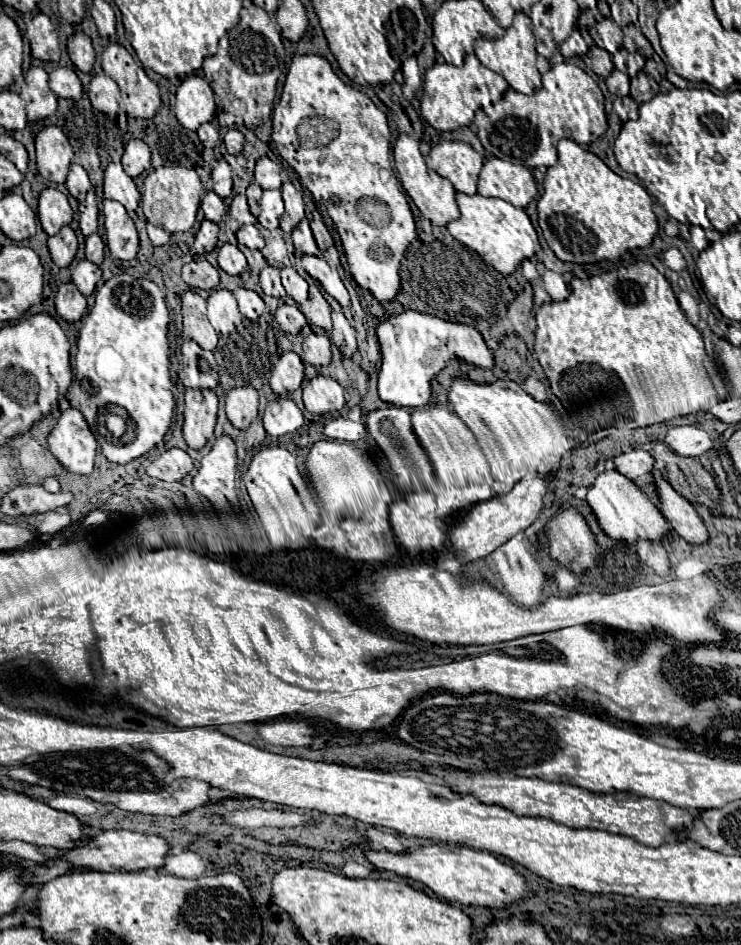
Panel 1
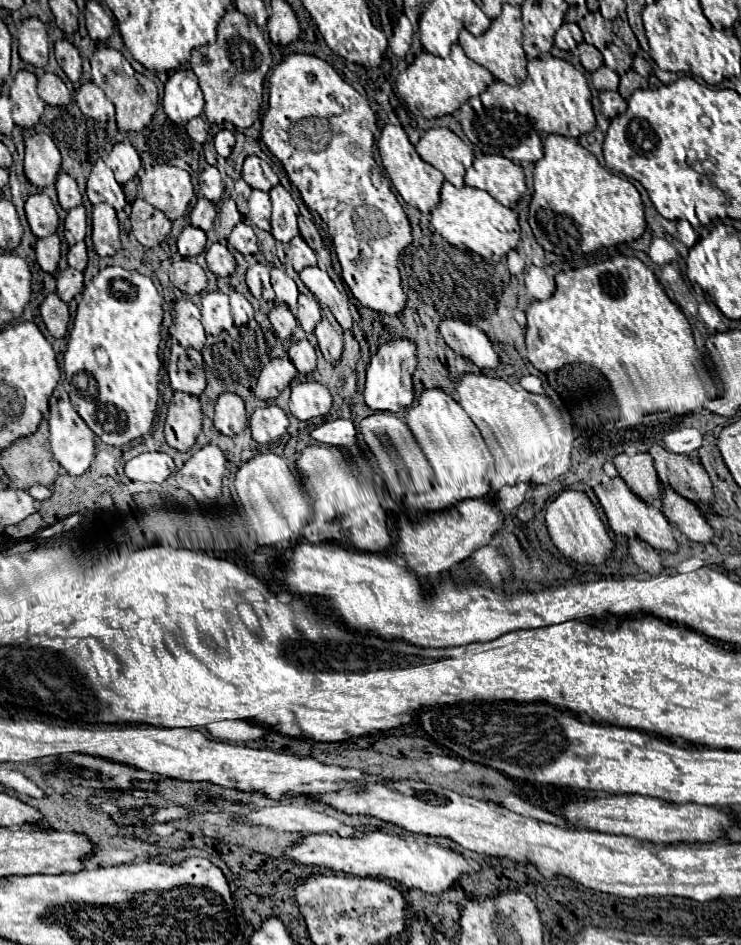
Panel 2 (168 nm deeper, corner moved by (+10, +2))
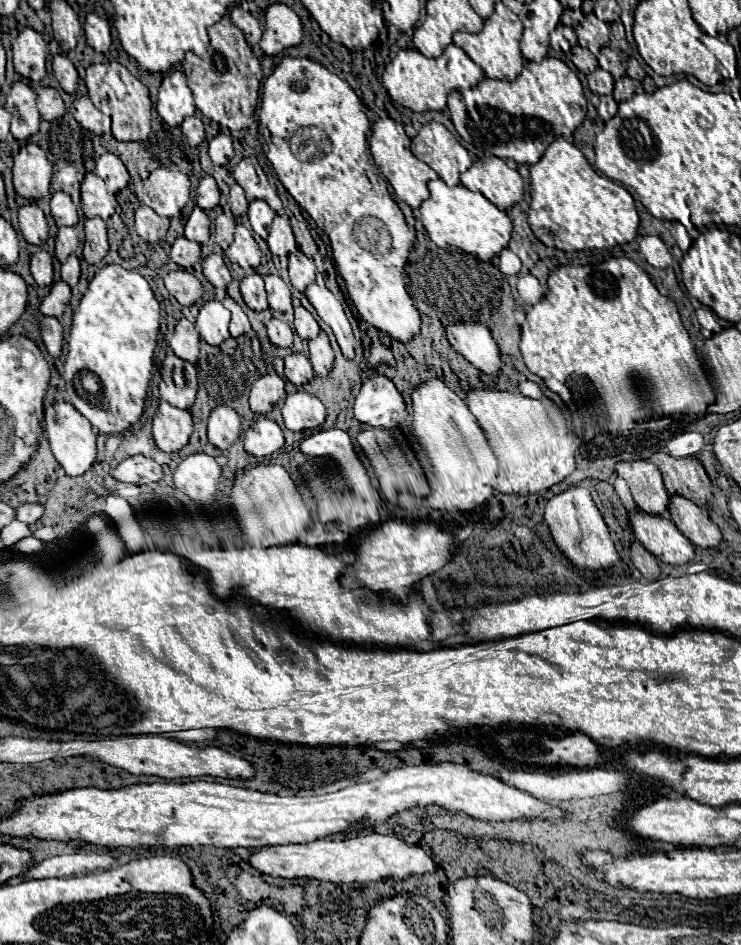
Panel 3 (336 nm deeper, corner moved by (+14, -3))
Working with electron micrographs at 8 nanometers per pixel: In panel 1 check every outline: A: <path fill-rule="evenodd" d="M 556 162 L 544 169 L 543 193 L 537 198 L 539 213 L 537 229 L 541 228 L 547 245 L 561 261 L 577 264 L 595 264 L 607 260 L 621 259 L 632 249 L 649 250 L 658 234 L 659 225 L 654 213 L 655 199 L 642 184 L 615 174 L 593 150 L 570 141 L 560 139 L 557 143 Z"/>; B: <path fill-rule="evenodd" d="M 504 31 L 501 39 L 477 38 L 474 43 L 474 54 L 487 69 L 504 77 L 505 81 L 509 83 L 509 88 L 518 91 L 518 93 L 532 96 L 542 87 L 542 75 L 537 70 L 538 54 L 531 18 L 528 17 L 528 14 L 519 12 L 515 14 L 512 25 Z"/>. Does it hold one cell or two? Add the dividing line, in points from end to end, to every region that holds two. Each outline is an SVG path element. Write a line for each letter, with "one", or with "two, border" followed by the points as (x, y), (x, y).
A: one
B: one

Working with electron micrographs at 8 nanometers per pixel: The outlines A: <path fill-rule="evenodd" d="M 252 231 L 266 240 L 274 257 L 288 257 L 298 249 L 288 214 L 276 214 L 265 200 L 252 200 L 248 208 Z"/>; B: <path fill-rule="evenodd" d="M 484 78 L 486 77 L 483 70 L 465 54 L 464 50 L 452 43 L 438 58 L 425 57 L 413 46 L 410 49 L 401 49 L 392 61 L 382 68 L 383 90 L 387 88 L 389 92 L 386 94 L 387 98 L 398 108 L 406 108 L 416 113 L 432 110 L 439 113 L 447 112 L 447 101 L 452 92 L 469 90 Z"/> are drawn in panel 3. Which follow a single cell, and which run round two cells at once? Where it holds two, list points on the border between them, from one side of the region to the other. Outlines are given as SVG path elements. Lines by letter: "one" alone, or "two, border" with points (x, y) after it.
A: two, border (275, 213), (269, 225), (266, 239)
B: one

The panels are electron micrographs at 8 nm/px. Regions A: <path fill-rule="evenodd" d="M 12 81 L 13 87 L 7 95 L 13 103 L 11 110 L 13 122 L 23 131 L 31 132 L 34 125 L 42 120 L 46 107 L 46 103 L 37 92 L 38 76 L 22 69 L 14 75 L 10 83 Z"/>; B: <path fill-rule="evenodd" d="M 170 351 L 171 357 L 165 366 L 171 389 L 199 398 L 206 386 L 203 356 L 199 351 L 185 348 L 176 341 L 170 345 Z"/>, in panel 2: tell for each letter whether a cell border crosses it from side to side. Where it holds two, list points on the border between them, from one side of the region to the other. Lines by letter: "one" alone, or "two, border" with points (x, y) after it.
A: one
B: one

